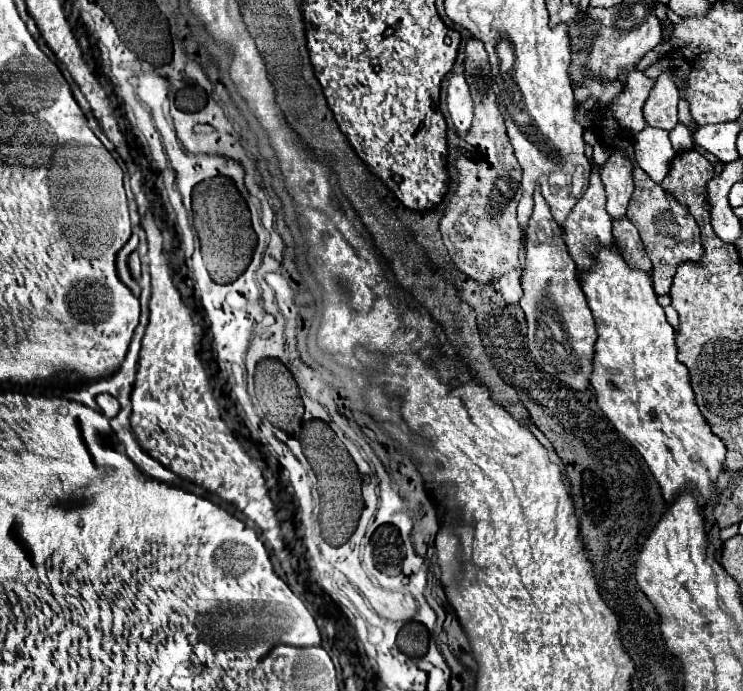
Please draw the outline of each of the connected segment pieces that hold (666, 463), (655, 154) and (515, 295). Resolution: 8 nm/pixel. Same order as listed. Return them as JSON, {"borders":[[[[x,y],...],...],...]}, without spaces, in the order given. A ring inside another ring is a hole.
{"borders":[[[[617,243],[611,247],[597,247],[593,259],[595,265],[589,271],[579,271],[577,279],[597,325],[591,373],[591,387],[595,391],[597,403],[613,427],[643,455],[645,463],[661,485],[663,497],[669,503],[687,487],[697,487],[703,497],[711,497],[717,477],[723,473],[727,449],[721,439],[711,435],[707,421],[695,407],[695,395],[691,391],[687,367],[677,361],[675,331],[667,323],[663,307],[657,303],[651,277],[645,271],[629,267]]],[[[645,127],[641,133],[633,137],[633,149],[637,165],[655,183],[661,183],[669,173],[671,159],[675,157],[675,149],[669,143],[669,133],[663,129]]],[[[511,269],[511,271],[507,271],[507,273],[503,273],[497,281],[495,281],[495,285],[497,285],[497,289],[499,289],[499,293],[505,297],[505,301],[509,301],[509,303],[519,303],[519,299],[521,299],[521,281],[519,281],[519,277],[521,277],[521,271],[519,269]]]]}

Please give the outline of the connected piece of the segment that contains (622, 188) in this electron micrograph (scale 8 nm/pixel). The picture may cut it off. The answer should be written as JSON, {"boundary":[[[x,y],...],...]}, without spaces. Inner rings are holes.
{"boundary":[[[615,149],[601,171],[601,179],[607,191],[607,213],[611,219],[625,215],[629,199],[633,195],[633,163],[625,151]]]}

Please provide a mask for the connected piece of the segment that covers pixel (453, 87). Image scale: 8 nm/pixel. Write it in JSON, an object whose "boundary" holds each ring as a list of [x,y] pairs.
{"boundary":[[[453,73],[447,81],[447,111],[457,129],[457,135],[467,135],[467,127],[471,127],[471,95],[461,73]]]}

